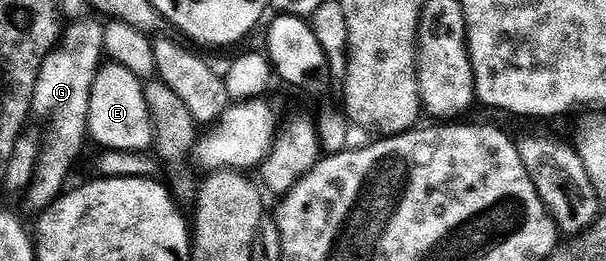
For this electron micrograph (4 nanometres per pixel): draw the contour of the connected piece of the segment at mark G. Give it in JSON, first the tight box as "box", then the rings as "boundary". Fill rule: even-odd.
{"box":[26,16,106,214],"boundary":[[[83,16],[71,21],[68,24],[70,26],[65,27],[59,45],[47,54],[46,60],[40,65],[39,80],[32,97],[32,114],[35,119],[51,120],[53,124],[48,136],[53,144],[50,162],[41,164],[40,178],[31,184],[26,194],[27,206],[38,214],[47,210],[63,193],[72,164],[80,148],[88,140],[91,90],[106,54],[105,25],[98,21],[100,20],[94,16]]]}

